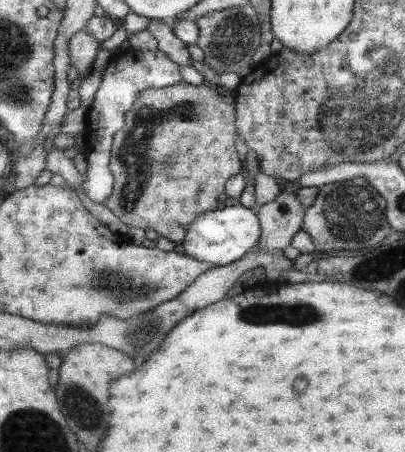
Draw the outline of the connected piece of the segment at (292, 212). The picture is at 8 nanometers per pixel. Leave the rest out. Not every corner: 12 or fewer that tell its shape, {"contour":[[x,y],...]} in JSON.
{"contour":[[297,193],[258,208],[259,248],[284,250],[303,229]]}

